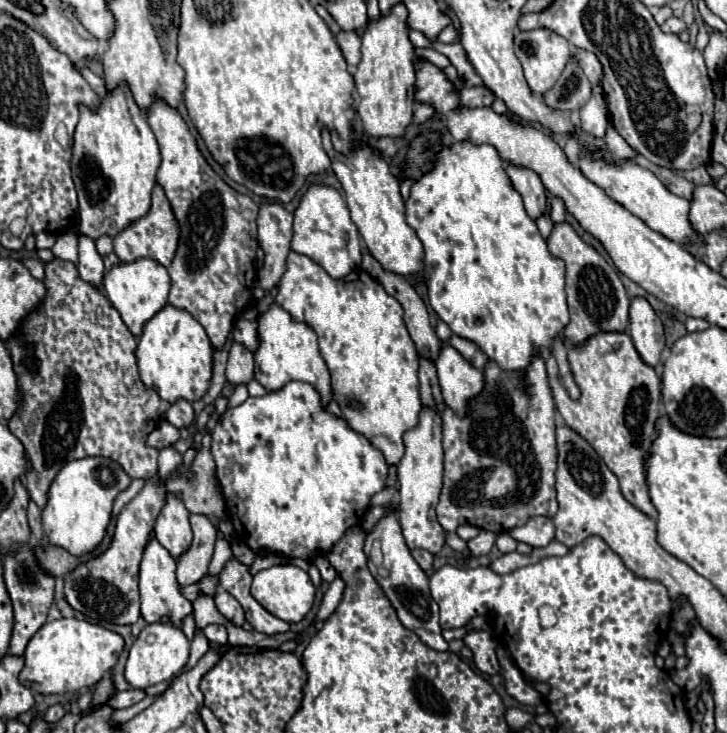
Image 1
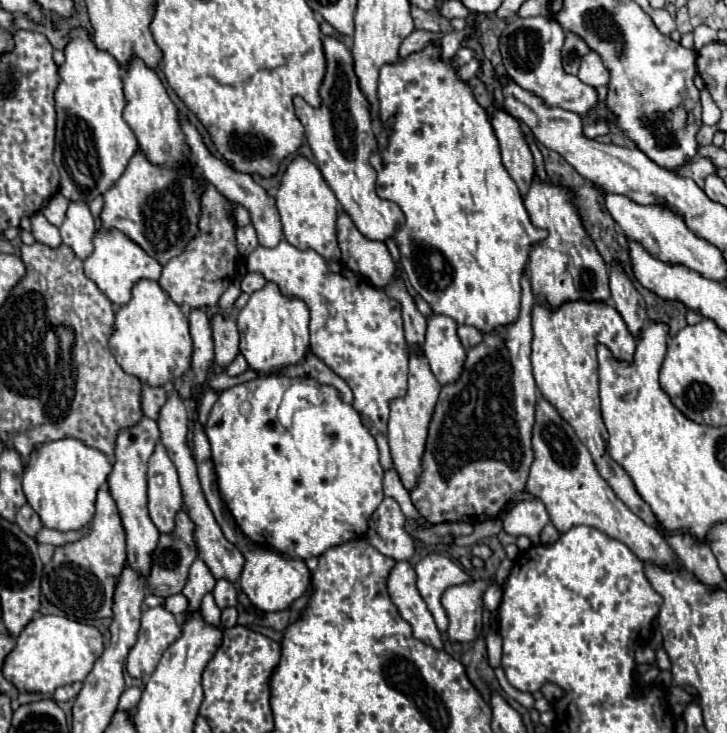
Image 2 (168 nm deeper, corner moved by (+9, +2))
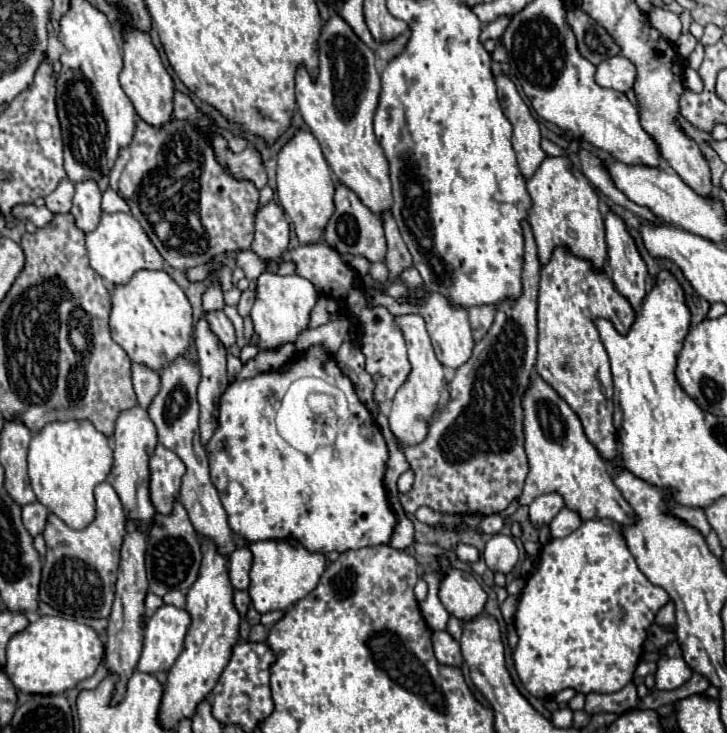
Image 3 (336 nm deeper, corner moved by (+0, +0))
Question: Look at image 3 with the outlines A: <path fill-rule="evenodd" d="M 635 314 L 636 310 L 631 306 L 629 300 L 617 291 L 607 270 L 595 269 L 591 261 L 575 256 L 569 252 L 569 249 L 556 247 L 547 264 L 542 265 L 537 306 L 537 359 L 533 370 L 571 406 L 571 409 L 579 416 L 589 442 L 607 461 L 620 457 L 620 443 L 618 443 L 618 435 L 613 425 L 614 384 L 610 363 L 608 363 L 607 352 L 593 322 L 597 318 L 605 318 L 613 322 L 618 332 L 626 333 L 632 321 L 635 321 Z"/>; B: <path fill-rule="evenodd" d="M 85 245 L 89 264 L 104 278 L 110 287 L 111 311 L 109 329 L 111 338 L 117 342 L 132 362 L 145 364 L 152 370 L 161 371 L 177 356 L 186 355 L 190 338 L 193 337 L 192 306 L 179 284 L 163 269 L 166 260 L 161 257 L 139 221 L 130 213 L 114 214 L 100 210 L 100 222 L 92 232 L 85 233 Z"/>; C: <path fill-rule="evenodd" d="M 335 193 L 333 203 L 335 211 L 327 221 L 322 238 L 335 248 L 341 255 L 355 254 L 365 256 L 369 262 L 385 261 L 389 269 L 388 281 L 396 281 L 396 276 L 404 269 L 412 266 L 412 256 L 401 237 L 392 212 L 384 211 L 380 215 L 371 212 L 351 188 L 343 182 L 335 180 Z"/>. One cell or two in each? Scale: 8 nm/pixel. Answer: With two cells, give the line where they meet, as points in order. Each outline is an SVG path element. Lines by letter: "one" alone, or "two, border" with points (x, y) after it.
A: one
B: two, border (162, 269), (139, 268), (124, 283), (113, 284), (110, 287)
C: two, border (380, 215), (386, 245), (384, 260)

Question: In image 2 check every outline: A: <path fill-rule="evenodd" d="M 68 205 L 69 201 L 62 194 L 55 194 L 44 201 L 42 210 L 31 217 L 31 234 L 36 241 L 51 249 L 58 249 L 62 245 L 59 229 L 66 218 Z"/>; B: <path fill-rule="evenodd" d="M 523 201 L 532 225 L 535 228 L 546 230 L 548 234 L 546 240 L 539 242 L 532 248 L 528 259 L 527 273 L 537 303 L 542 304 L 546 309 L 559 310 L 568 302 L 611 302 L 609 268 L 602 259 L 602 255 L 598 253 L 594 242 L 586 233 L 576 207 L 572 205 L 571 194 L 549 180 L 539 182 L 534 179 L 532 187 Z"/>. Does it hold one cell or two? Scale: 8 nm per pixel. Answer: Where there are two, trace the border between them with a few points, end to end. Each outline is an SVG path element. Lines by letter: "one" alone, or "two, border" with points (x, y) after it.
A: two, border (41, 211), (50, 223), (59, 228)
B: one

